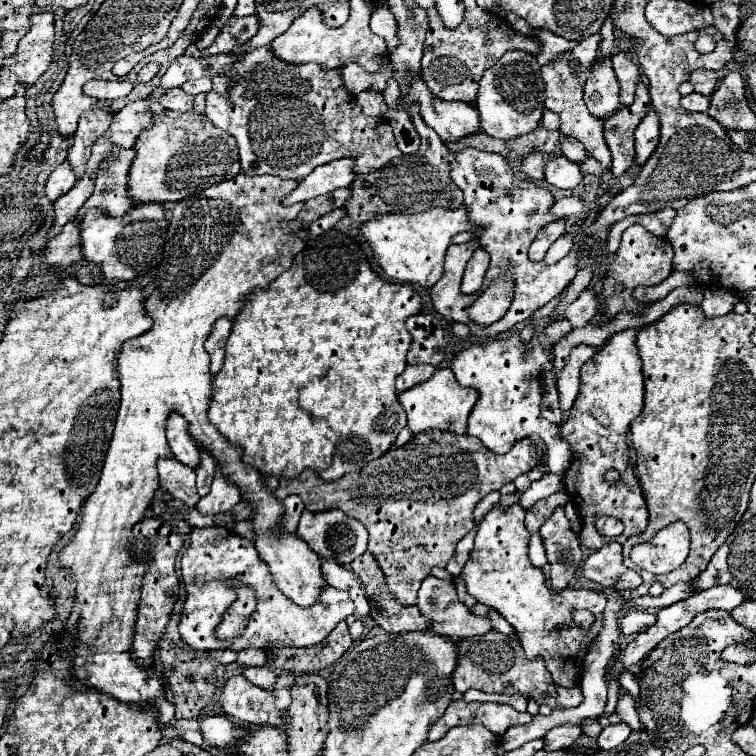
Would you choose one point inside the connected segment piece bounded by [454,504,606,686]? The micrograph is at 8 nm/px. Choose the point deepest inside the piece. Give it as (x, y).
(498, 574)

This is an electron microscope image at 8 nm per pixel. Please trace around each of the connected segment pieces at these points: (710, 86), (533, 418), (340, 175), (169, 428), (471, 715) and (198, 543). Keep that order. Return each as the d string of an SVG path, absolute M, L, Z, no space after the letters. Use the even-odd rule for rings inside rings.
M694 70L694 72L690 72L688 82L694 86L696 92L710 96L716 90L718 74L716 72L710 72L710 70Z
M512 332L510 338L504 340L484 340L474 342L468 348L460 350L450 360L450 370L454 372L460 386L472 386L478 390L478 402L470 412L468 434L482 440L486 448L494 454L506 454L510 446L530 434L538 434L548 450L548 470L552 474L564 476L572 462L572 450L568 442L558 436L560 428L548 422L540 412L542 402L542 366L550 362L552 348L544 348L538 340L538 334L528 342L520 338L520 332Z
M340 158L340 160L332 160L332 164L314 168L306 178L298 182L298 186L288 196L284 196L284 204L290 206L332 192L336 188L348 188L354 180L352 166L354 166L352 158Z
M170 412L166 420L166 438L170 450L174 452L174 458L180 460L182 464L188 464L190 468L196 468L196 464L200 462L198 448L192 436L188 434L184 418L178 412Z
M456 700L448 706L448 712L432 726L428 740L440 740L450 728L466 726L466 724L484 724L496 736L502 736L508 726L526 724L532 716L528 712L516 712L510 704L496 704L496 702L470 702Z
M208 526L208 528L194 528L190 534L190 546L184 552L182 560L182 582L186 590L184 610L180 614L180 636L182 640L194 650L248 650L248 648L268 648L270 644L282 646L314 646L322 642L332 628L342 622L346 616L354 614L354 604L348 592L326 586L320 594L320 600L312 608L300 608L292 600L288 600L274 584L268 564L260 560L254 542L236 536L232 530L224 526ZM226 578L238 578L244 584L254 588L256 596L256 610L250 616L246 632L232 642L220 642L214 636L214 628L220 622L226 608L236 600L236 592L224 584Z

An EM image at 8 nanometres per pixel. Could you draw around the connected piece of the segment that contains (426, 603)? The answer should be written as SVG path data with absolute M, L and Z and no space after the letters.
M426 576L420 592L418 592L418 602L416 606L420 608L422 616L428 618L432 622L432 632L448 636L448 638L468 638L468 636L476 636L476 634L484 634L488 630L492 630L490 620L480 618L476 614L472 614L470 610L456 596L456 588L452 588L452 584L436 578L436 576Z

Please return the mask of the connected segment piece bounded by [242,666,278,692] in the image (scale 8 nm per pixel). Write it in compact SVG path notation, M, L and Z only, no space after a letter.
M260 666L260 668L246 668L242 674L244 674L252 684L256 684L256 686L260 686L260 688L264 688L264 690L270 690L270 692L272 692L272 688L274 688L274 684L276 684L276 680L278 680L278 676L276 676L272 670L264 668L264 666Z

